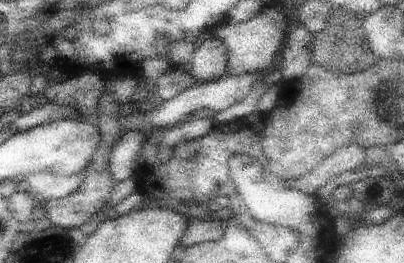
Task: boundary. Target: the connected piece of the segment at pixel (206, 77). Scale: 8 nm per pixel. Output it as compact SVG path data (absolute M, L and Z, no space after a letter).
M205 39L196 46L189 70L195 82L216 81L227 73L228 58L227 47L221 39Z

